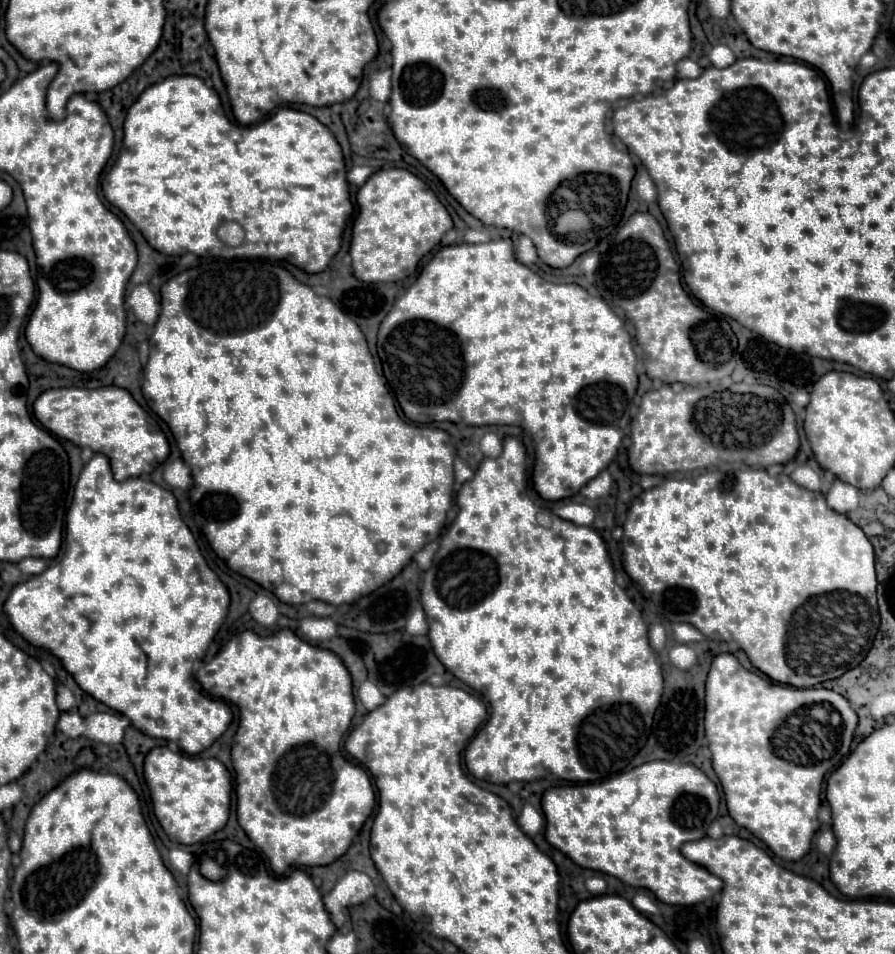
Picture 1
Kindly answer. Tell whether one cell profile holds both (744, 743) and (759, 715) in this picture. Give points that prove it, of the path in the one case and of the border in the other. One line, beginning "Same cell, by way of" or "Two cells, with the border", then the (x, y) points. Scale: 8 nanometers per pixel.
Same cell, by way of (747, 743)

